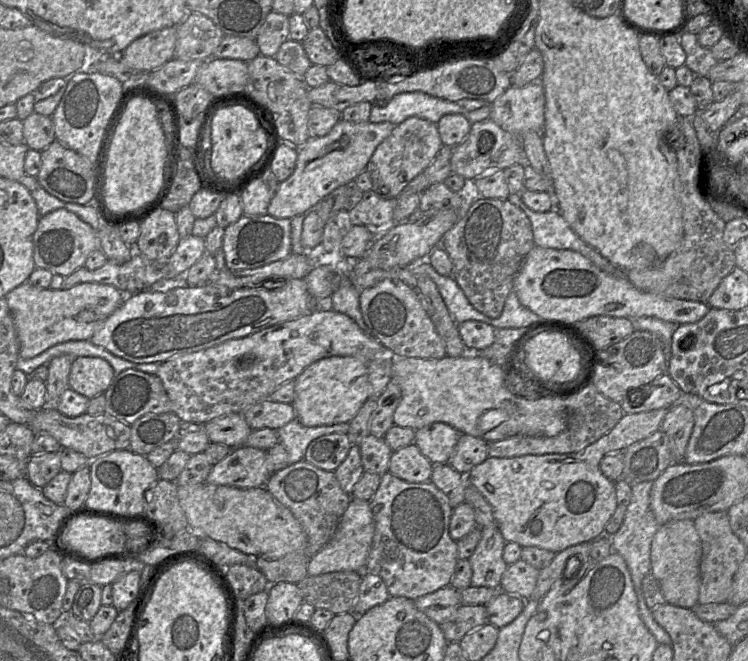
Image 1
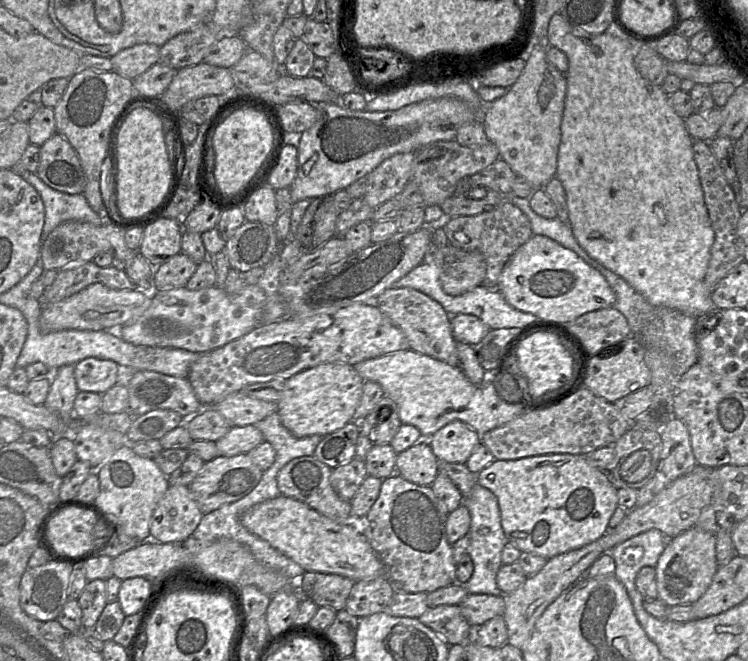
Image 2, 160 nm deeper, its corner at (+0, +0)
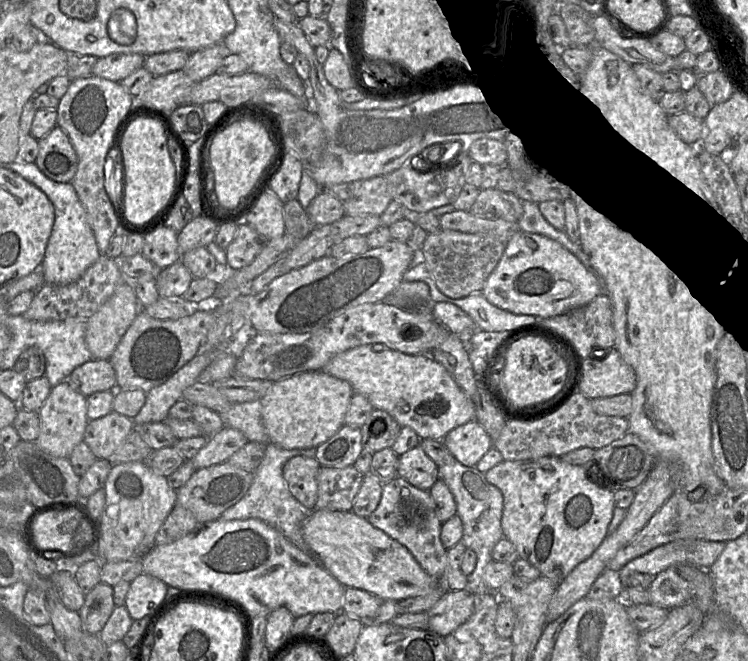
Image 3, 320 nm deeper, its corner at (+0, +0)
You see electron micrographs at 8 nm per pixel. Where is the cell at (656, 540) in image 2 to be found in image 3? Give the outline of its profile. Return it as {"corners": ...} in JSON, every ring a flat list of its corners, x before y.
{"corners":[[674,539,627,562,618,571,621,582,625,588,628,577,634,572,655,576,676,563,691,563,709,571,725,545,724,541]]}

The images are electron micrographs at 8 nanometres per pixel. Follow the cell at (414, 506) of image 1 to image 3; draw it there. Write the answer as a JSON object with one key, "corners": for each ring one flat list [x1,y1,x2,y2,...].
{"corners":[[397,476,383,483,381,500,367,519,374,527,404,545,430,576,443,581,447,566,447,549,440,539,443,523,436,515,436,504,429,491,421,490]]}

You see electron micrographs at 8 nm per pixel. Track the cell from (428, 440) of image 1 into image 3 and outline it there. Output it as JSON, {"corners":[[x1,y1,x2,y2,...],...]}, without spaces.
{"corners":[[476,419,452,429,442,441,451,455,466,466,476,466,493,447,493,440]]}

